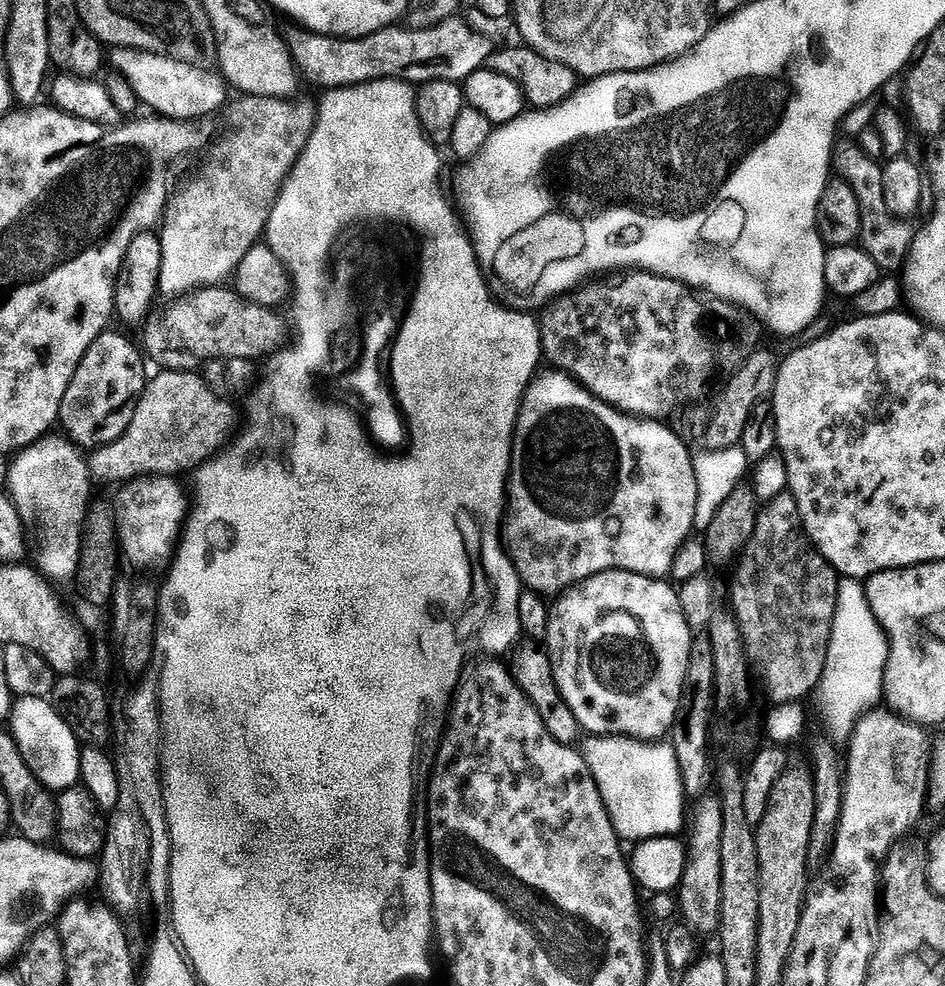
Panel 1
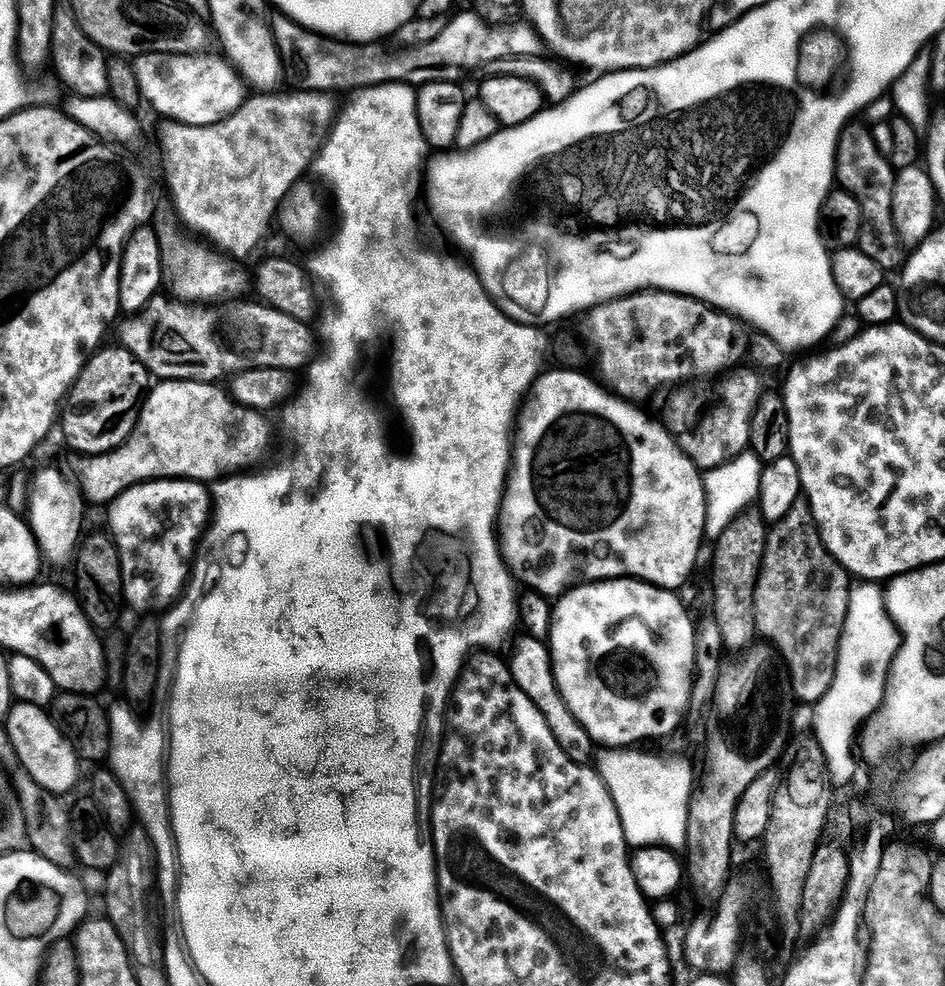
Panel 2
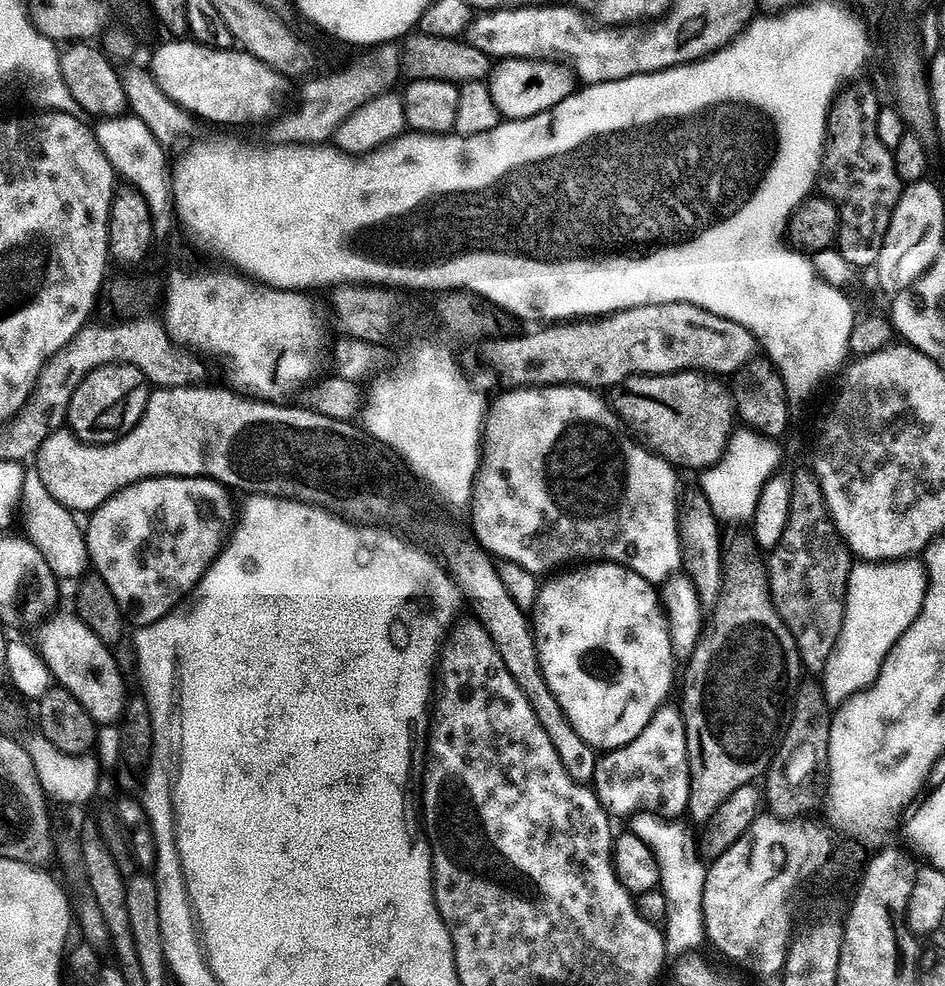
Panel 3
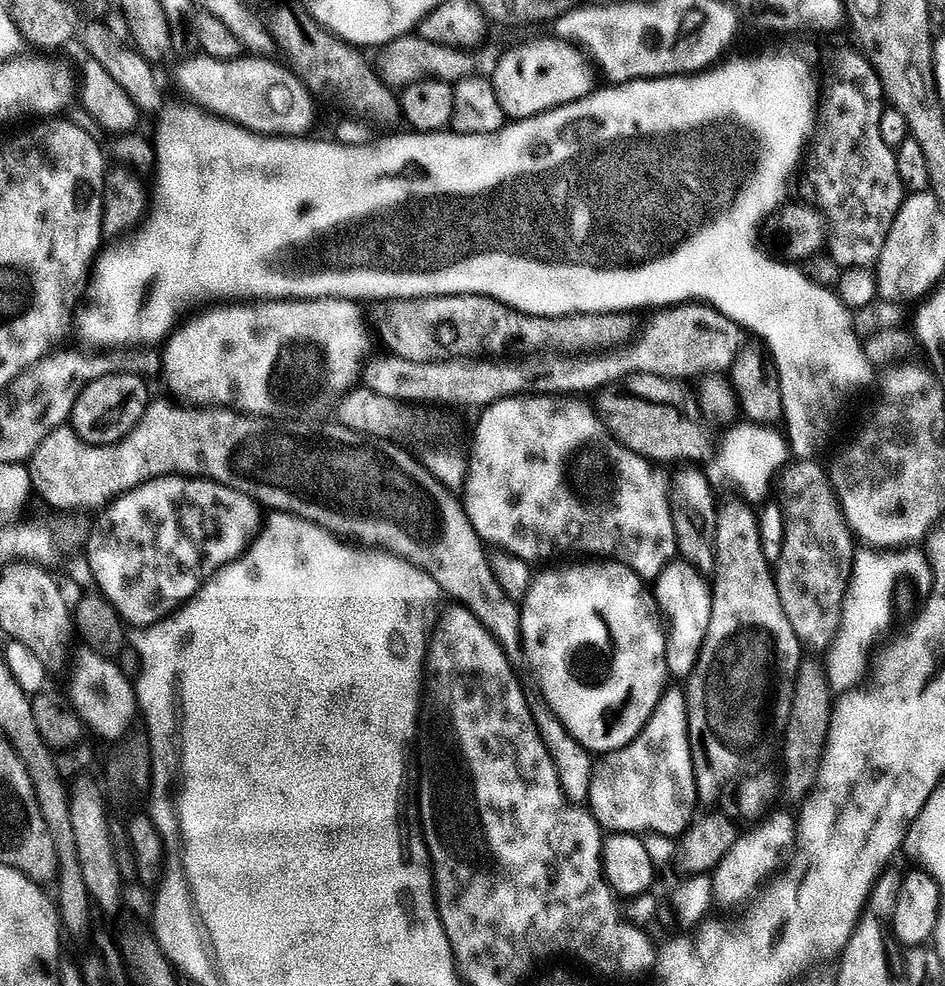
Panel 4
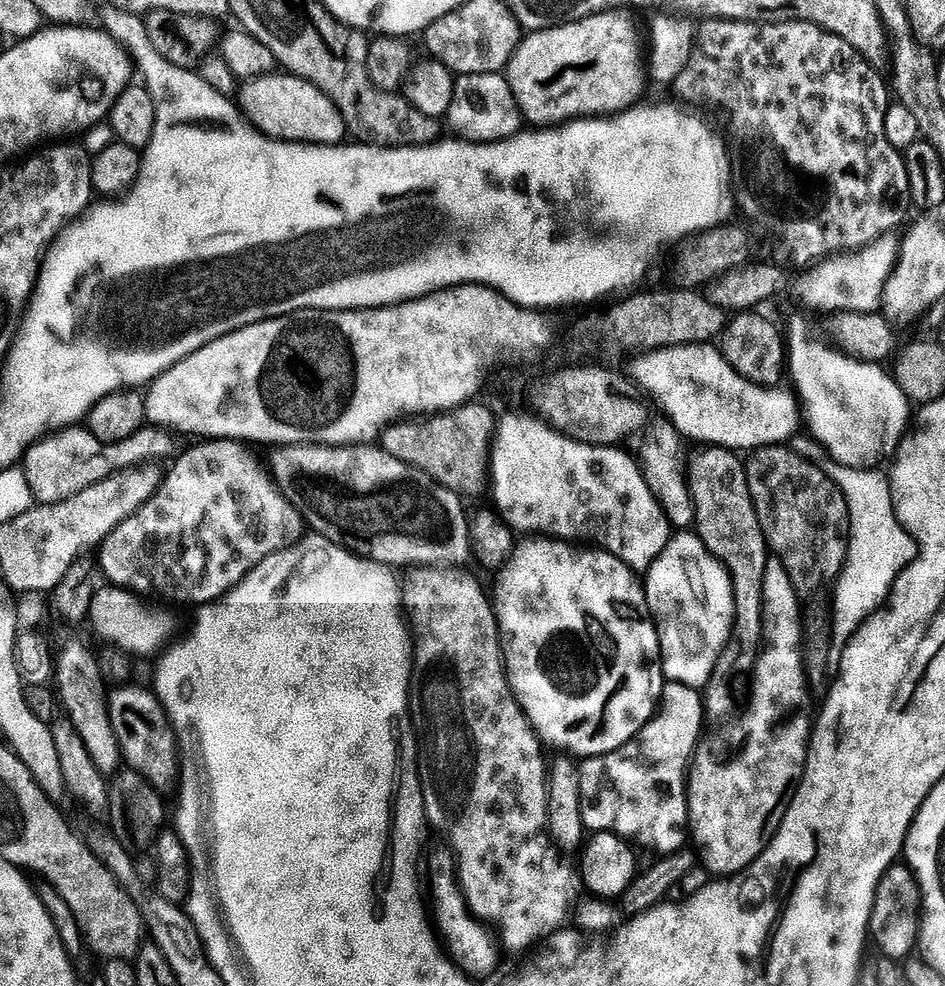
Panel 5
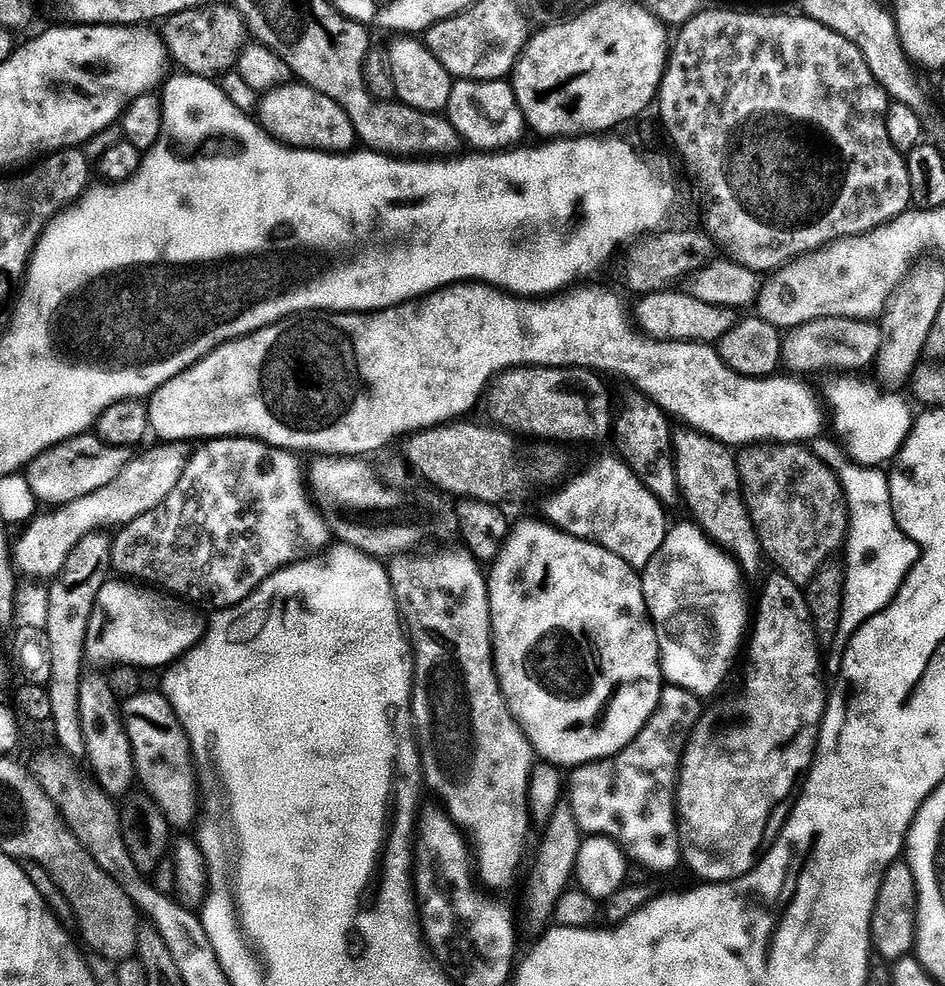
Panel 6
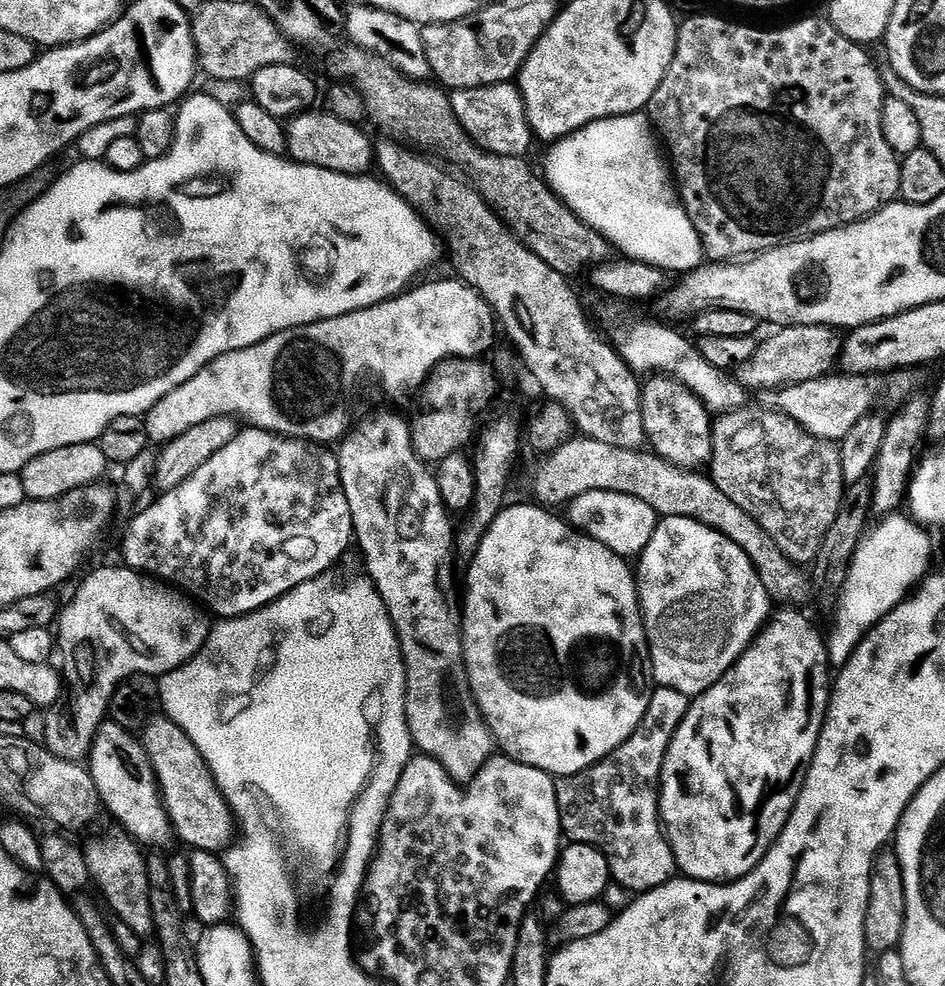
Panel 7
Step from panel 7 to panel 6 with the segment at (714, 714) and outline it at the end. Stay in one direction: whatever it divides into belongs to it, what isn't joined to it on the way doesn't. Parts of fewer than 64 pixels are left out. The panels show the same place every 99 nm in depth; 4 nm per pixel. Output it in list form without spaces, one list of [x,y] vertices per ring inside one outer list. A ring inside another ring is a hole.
[[[775,575],[765,582],[760,601],[754,604],[754,627],[746,648],[748,669],[744,672],[740,712],[705,711],[680,761],[676,819],[682,860],[694,875],[710,884],[726,884],[756,867],[762,853],[779,838],[816,761],[816,744],[826,707],[826,688],[824,692],[823,682],[816,677],[820,672],[822,644],[816,638],[804,588],[786,575]]]

